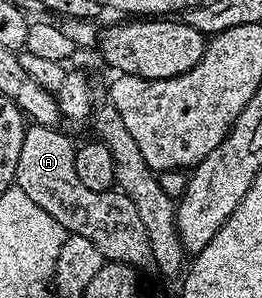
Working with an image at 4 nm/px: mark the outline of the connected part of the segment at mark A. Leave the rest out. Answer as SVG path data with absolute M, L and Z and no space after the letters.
M36 124L27 127L17 160L17 189L43 208L69 235L91 240L105 261L128 264L137 270L149 269L153 265L151 242L135 204L119 190L93 192L85 187L77 176L76 144L60 131L57 127Z

